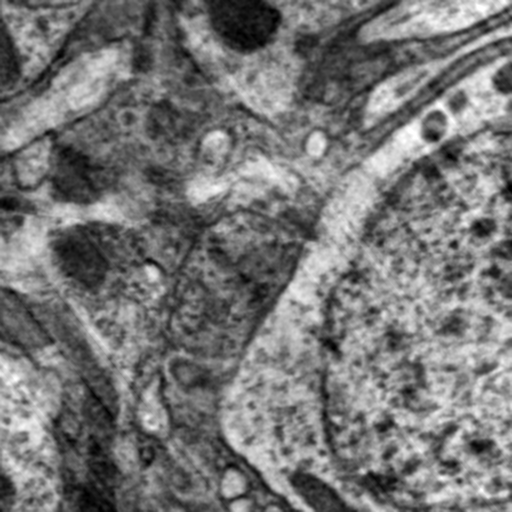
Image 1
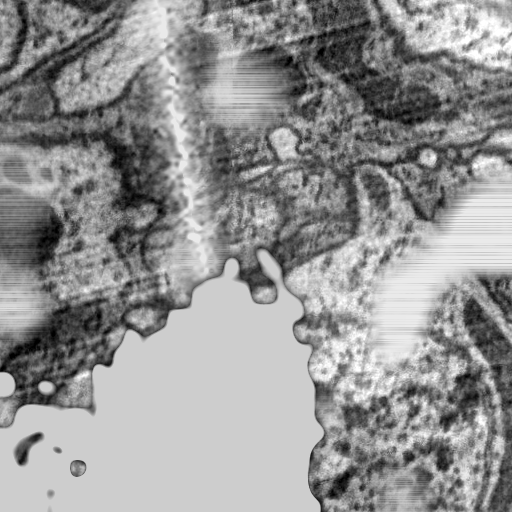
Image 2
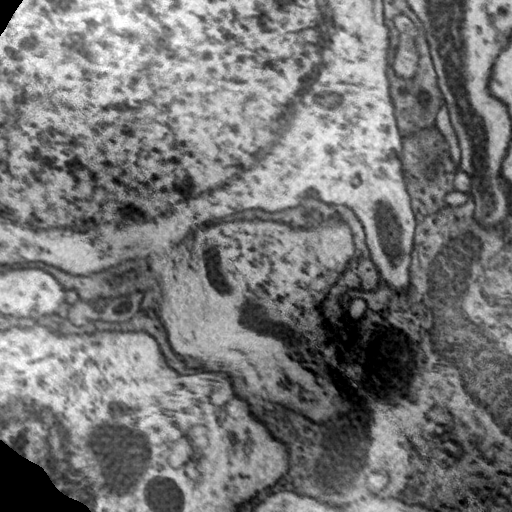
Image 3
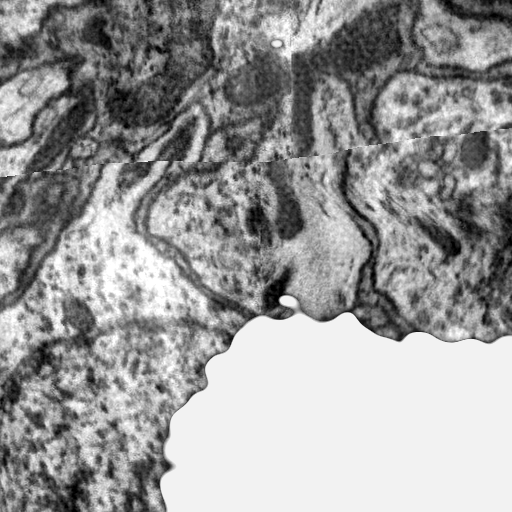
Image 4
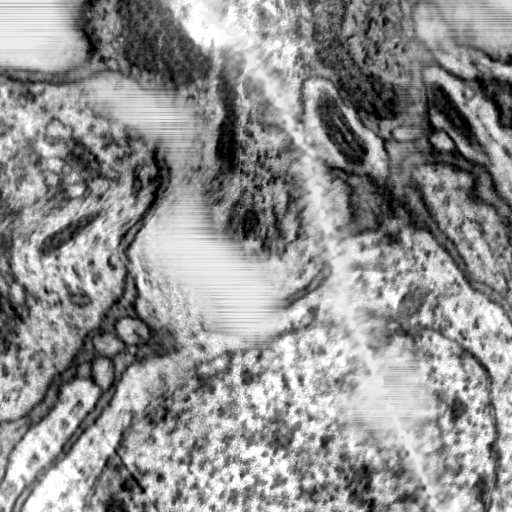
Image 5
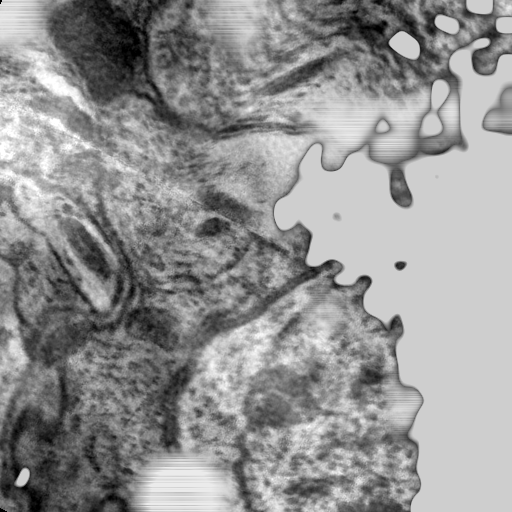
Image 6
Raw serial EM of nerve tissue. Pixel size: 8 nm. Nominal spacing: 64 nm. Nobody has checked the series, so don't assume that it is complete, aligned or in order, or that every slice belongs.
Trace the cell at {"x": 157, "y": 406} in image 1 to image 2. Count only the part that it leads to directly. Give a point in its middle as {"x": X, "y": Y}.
{"x": 427, "y": 157}

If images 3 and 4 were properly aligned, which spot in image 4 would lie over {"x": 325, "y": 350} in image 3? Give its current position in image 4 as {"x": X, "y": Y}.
{"x": 287, "y": 138}

